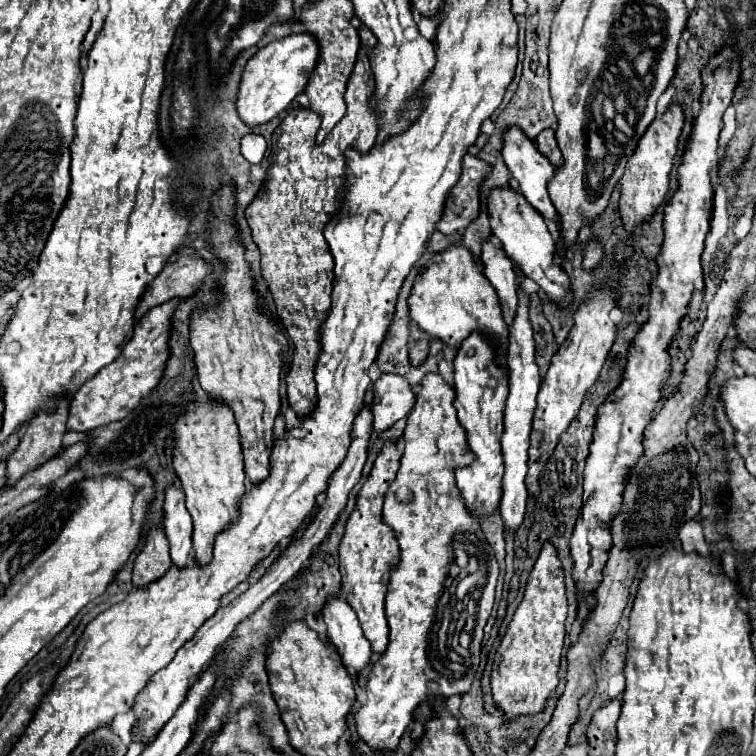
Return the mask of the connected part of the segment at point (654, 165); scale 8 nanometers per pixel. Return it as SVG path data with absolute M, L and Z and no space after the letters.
M668 105L666 113L648 127L648 131L638 141L638 147L634 155L628 159L626 171L622 175L622 195L620 195L620 215L624 229L628 233L634 233L638 227L642 227L658 209L658 205L666 199L670 189L670 171L676 157L678 137L684 125L684 113L680 105Z

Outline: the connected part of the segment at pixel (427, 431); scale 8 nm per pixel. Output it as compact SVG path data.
M430 373L424 377L416 405L408 415L402 439L404 453L400 459L400 469L386 493L382 513L384 523L394 531L400 547L400 559L396 565L392 565L386 595L390 643L380 661L370 671L366 685L368 699L356 713L358 733L374 751L398 747L400 735L410 725L414 709L428 699L426 681L438 683L442 697L468 693L478 671L482 629L494 605L494 589L498 579L498 563L494 559L494 551L488 545L480 523L466 511L460 499L460 491L456 489L456 469L472 463L474 455L468 449L466 433L456 419L454 389L444 383L440 375Z

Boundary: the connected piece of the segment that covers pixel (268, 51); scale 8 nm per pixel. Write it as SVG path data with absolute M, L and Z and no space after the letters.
M294 33L262 47L244 67L238 93L240 119L246 125L256 127L288 109L288 105L296 99L296 95L300 95L306 89L320 57L318 49L320 49L318 41L312 33Z

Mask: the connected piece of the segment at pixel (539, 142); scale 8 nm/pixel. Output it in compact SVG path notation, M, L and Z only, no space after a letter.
M544 129L538 137L536 137L536 147L542 155L546 155L550 159L552 165L560 167L562 165L562 153L556 145L556 137L554 137L554 129Z

